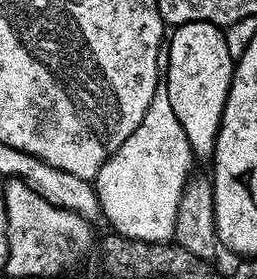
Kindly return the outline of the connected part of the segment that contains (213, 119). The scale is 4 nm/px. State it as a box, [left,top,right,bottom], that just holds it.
[165,21,236,160]

